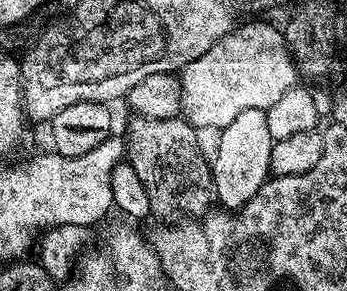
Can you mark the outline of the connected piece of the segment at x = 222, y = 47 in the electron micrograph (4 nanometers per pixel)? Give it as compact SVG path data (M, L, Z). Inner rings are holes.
M245 23L242 27L234 26L203 57L191 61L179 75L179 103L183 108L183 115L188 122L198 129L215 127L222 129L231 124L243 109L261 109L267 111L275 105L288 90L298 86L298 64L290 54L289 46L285 43L284 34L277 31L269 23Z

